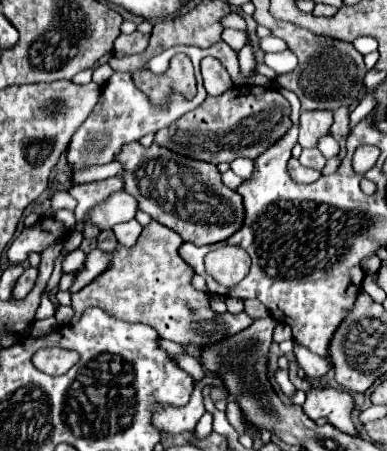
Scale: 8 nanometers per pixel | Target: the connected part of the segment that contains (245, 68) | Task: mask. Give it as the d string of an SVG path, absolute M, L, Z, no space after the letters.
M249 43L239 51L239 63L241 63L241 71L245 75L251 75L255 71L255 57L253 57L253 51L251 51Z

